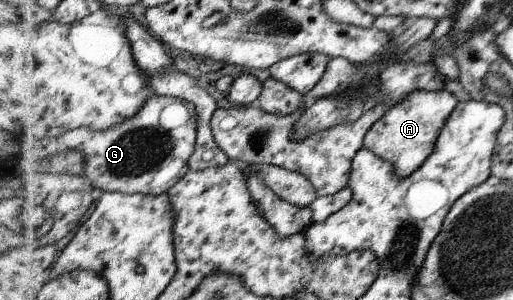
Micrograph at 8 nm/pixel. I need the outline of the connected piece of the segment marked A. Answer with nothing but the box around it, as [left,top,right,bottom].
[361,89,459,179]

